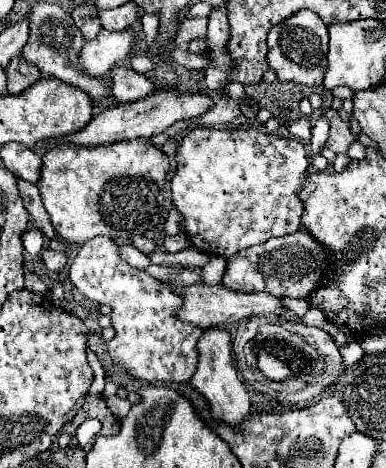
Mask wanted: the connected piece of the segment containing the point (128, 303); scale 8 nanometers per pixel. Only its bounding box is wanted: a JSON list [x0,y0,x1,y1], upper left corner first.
[69,237,203,383]

